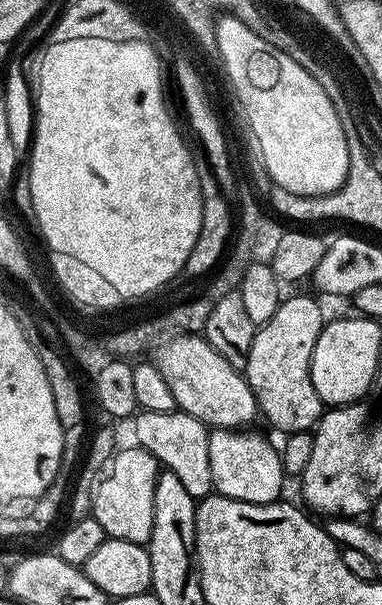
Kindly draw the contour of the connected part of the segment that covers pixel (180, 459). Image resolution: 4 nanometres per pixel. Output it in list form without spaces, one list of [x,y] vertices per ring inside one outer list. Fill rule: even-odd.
[[[179,408],[170,412],[140,410],[135,415],[135,422],[135,445],[151,452],[167,473],[178,476],[178,480],[182,480],[186,492],[190,492],[192,498],[199,500],[213,493],[210,448],[208,447],[209,427]]]

